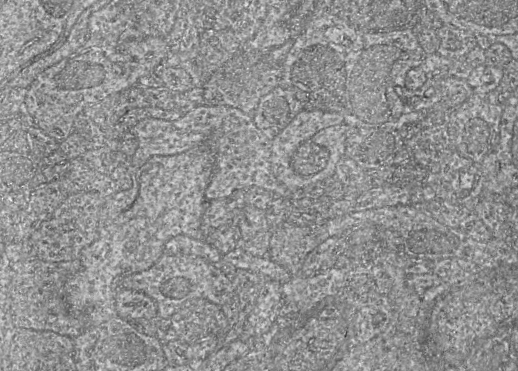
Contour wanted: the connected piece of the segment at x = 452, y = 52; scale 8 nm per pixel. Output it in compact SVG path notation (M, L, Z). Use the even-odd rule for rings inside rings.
M445 24L436 31L440 40L437 53L445 58L462 60L477 46L476 36L471 32Z

